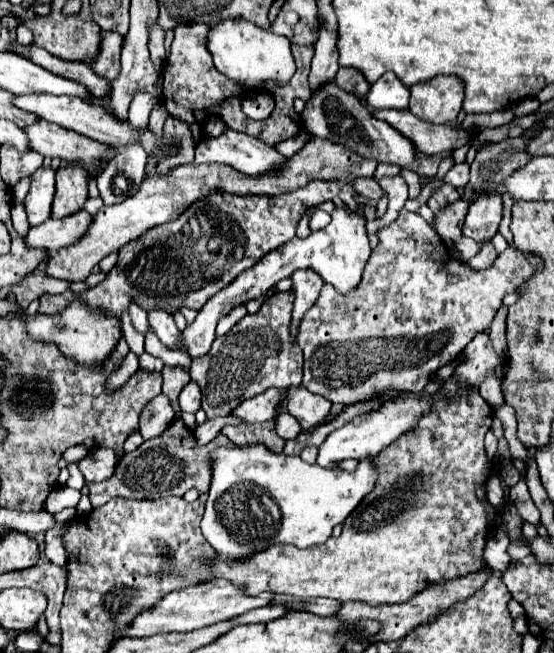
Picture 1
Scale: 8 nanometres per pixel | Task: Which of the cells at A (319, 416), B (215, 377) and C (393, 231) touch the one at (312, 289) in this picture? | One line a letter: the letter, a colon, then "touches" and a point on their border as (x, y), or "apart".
A: apart
B: touches (291, 316)
C: touches (307, 311)

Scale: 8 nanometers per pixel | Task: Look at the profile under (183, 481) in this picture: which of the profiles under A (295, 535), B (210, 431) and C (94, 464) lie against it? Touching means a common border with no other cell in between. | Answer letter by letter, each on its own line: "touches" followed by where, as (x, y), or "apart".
A: touches (212, 463)
B: touches (201, 443)
C: touches (105, 479)

